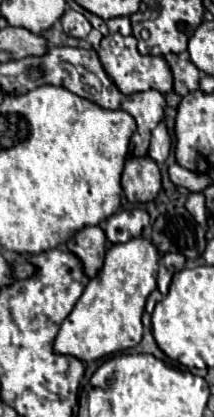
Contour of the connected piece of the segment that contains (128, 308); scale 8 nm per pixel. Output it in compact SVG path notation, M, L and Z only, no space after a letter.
M137 237L133 241L113 245L107 255L103 269L89 281L77 305L63 321L55 339L57 355L71 355L83 363L97 361L111 353L139 345L143 337L141 315L149 293L157 287L157 251L147 239Z

